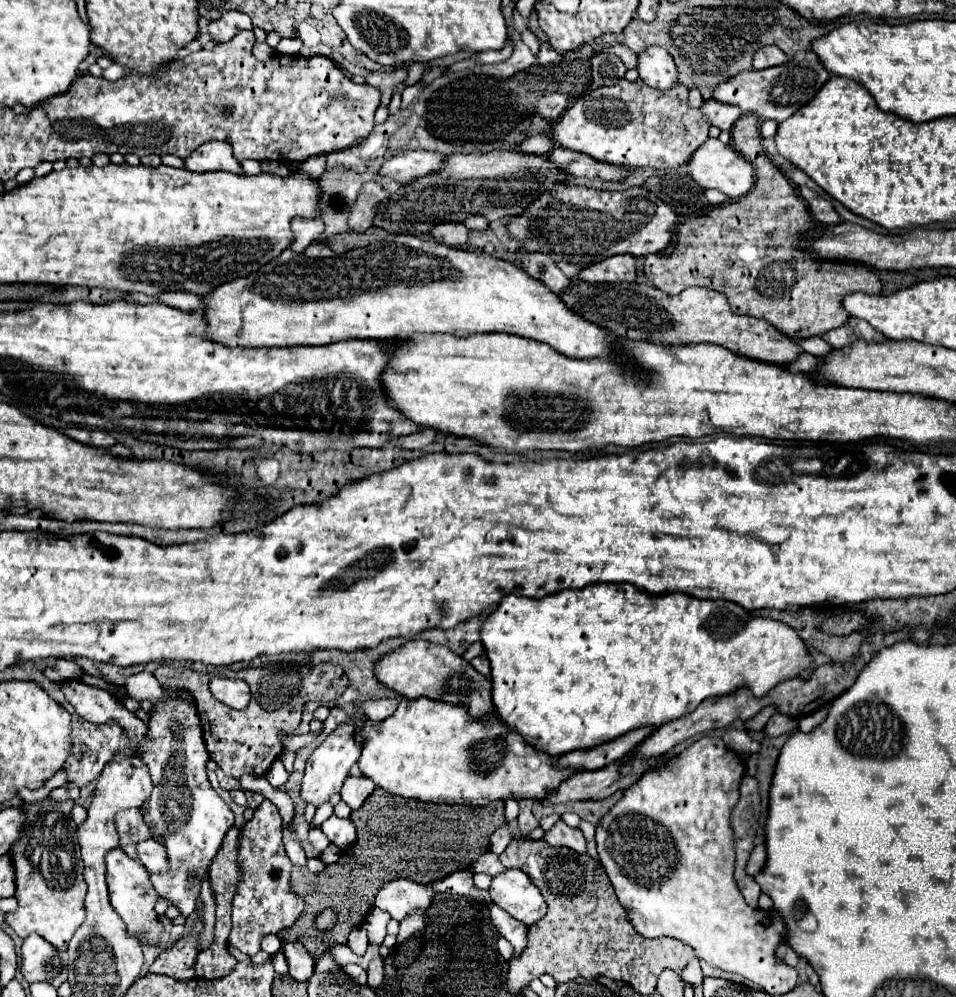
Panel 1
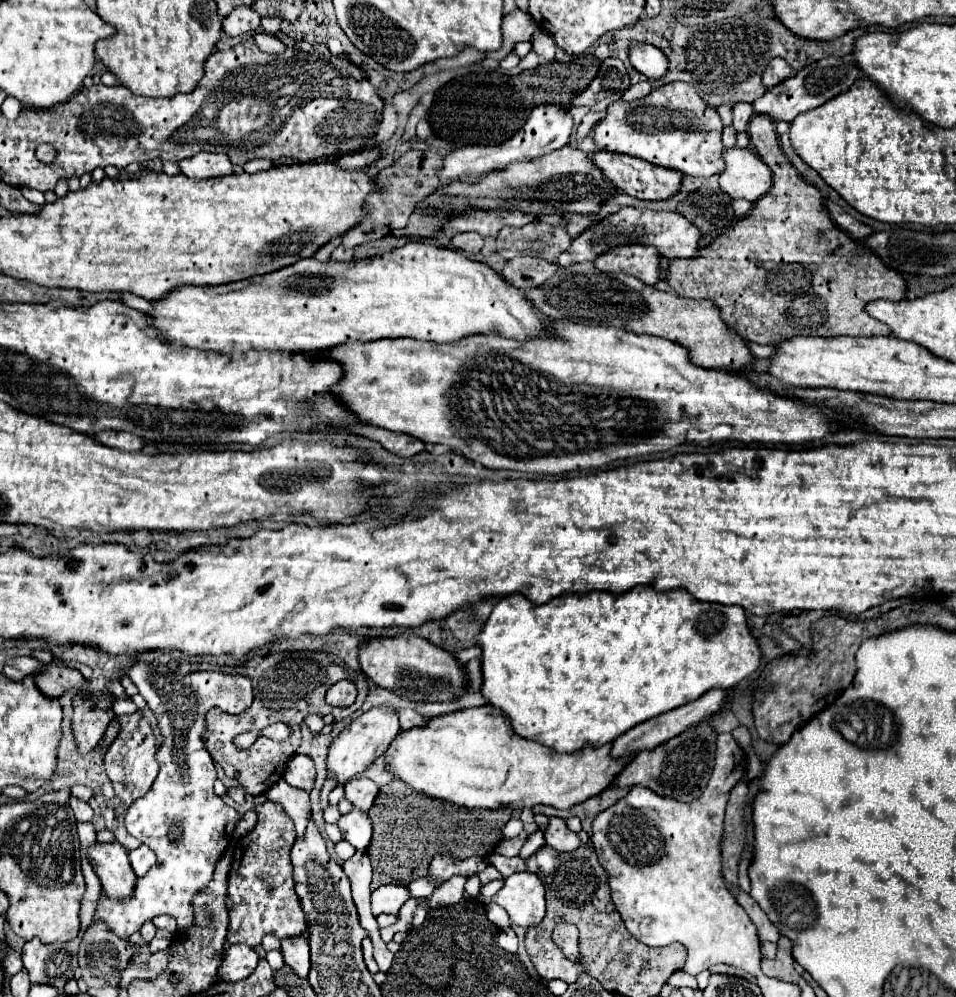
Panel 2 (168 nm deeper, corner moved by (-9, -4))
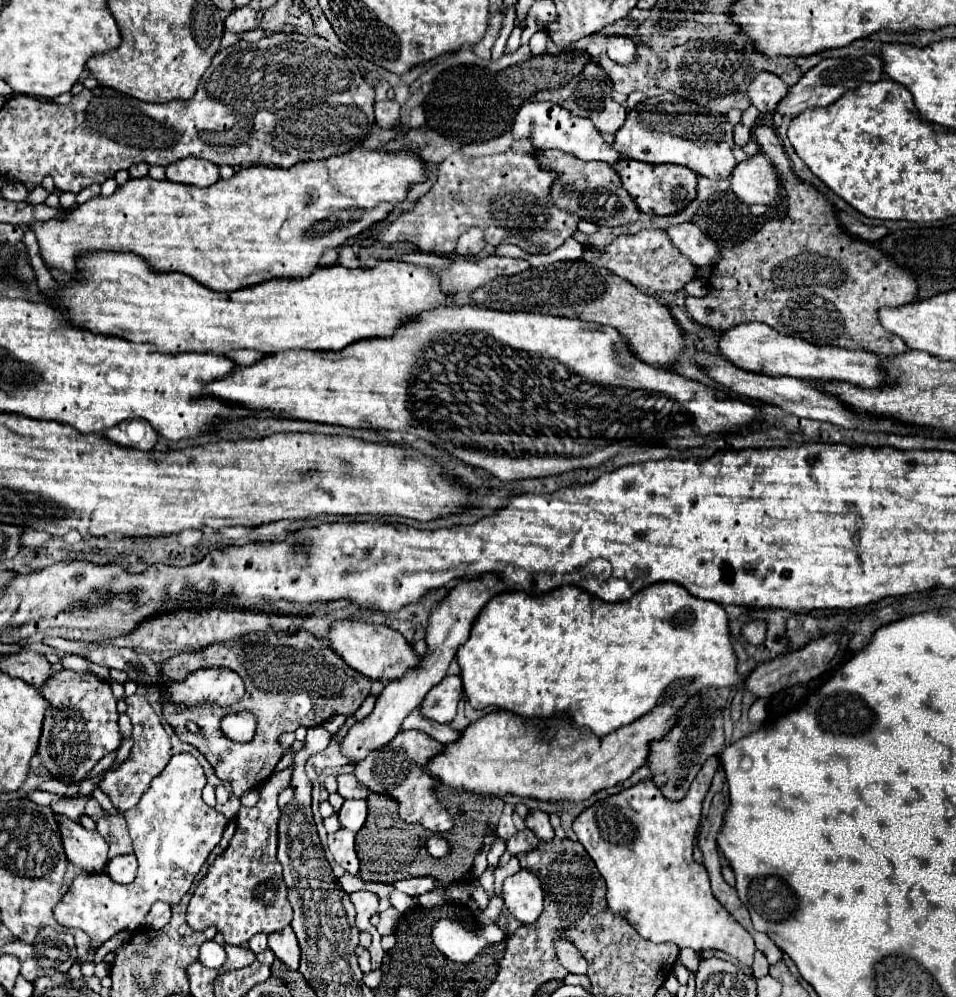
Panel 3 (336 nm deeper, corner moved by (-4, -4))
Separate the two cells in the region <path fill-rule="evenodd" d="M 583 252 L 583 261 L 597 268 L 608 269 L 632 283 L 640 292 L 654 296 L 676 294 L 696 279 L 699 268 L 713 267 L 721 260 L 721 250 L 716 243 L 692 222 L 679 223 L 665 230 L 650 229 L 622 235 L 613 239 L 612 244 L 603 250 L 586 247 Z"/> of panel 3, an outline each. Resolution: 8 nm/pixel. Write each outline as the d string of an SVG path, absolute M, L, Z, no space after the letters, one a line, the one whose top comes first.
M692 222L679 223L669 229L665 229L671 241L685 257L692 260L696 268L713 267L721 260L721 250L716 243L701 232L697 225Z
M650 229L642 230L632 235L622 235L613 239L612 244L605 246L603 250L599 248L584 248L583 261L594 264L597 268L608 269L614 275L619 275L625 281L628 281L646 295L662 296L664 293L676 294L677 291L685 289L685 285L696 279L699 268L692 264L692 260L685 257L674 244L669 241L665 230Z

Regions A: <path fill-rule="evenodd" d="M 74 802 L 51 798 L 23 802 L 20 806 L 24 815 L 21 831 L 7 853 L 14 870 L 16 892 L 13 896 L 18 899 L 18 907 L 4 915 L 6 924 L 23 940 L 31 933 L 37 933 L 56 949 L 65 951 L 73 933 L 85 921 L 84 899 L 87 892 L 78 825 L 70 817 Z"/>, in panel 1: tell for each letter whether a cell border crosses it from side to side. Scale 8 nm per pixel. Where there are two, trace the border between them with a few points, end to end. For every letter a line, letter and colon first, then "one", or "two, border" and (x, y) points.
A: one

